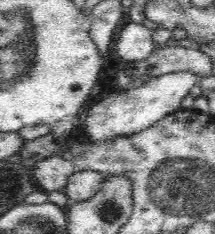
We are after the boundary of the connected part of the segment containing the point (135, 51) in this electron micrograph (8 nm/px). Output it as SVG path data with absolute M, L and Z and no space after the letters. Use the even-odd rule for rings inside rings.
M127 21L118 35L116 49L123 61L137 62L146 59L158 49L152 38L153 29L150 24L137 24Z

